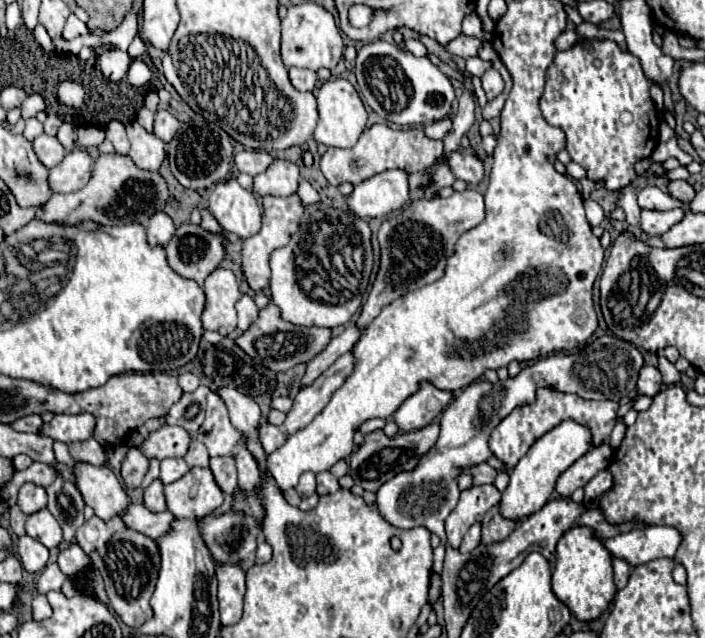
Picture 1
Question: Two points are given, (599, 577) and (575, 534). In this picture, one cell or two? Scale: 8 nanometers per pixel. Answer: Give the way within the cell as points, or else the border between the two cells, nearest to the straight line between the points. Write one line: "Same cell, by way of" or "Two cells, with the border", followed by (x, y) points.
Same cell, by way of (598, 550)

